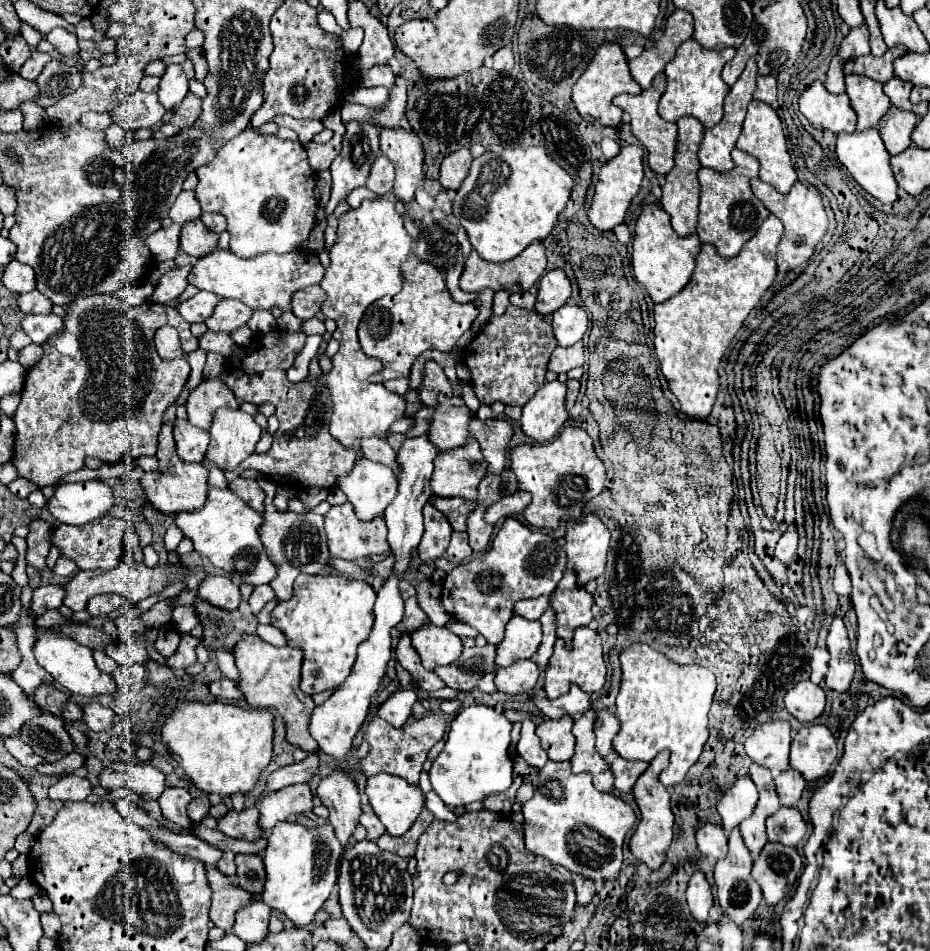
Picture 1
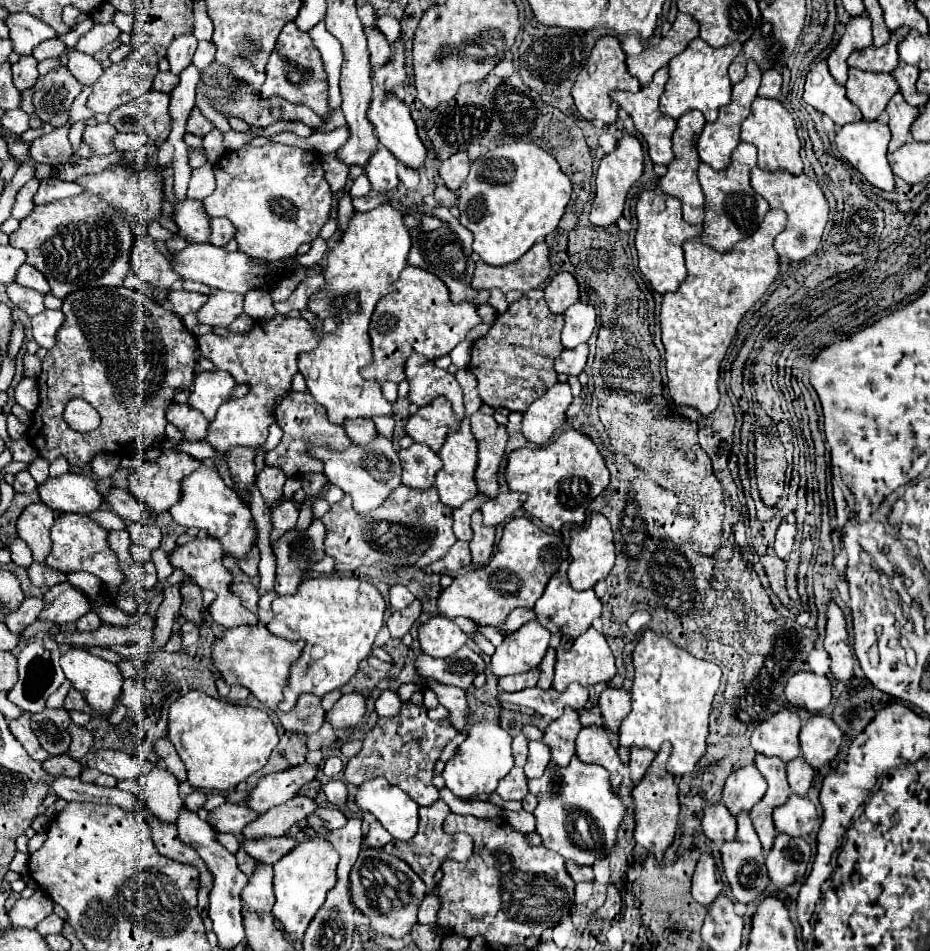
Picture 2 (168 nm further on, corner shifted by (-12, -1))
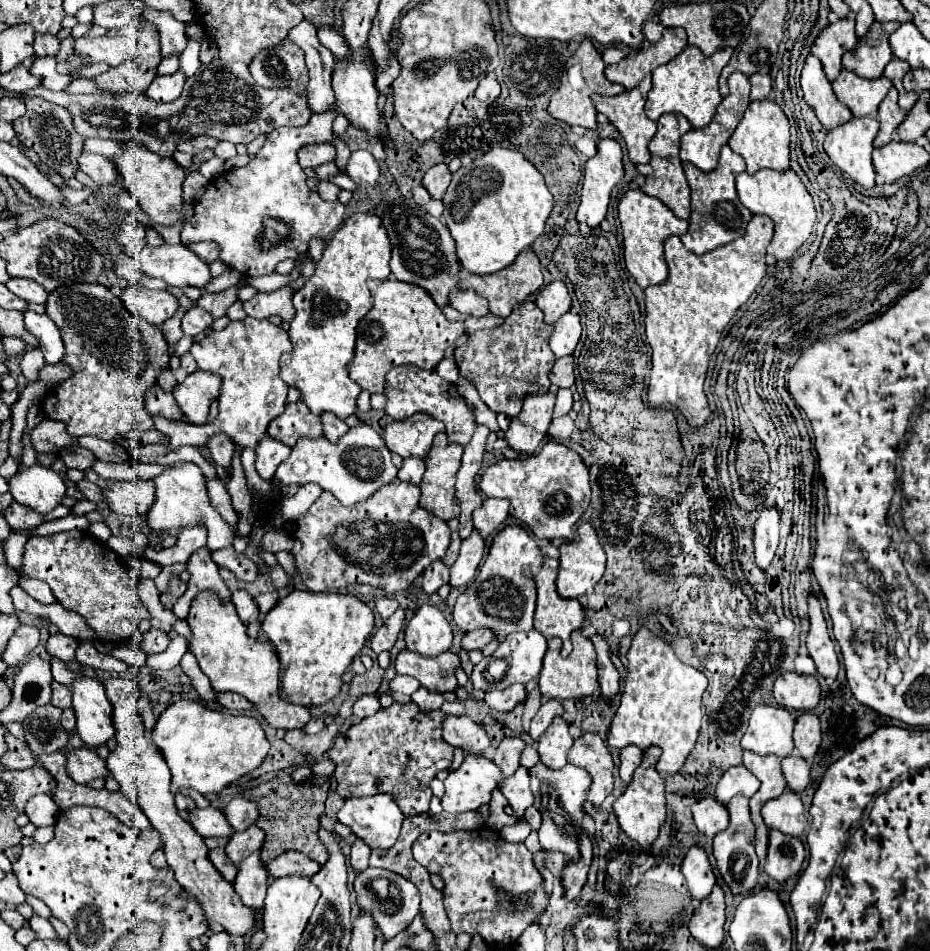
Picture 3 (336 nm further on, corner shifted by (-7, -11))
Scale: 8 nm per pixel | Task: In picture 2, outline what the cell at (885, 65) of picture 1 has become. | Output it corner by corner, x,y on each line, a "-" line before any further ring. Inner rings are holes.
903,25
901,29
895,29
887,41
887,45
883,47
867,47
861,51
851,53
851,57
847,59
849,67
861,69
861,71
875,71
875,73
891,73
897,63
899,63
899,55
897,55
897,45
899,41
907,35
907,27

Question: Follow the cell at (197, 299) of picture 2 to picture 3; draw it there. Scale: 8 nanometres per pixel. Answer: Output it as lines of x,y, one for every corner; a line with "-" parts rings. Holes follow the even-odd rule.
128,287
122,291
120,299
124,299
126,307
146,319
152,325
162,325
166,319
174,317
180,309
180,303
168,291
146,289
146,287

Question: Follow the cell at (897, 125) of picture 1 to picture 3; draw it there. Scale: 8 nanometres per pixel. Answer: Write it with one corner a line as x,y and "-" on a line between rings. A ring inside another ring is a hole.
892,89
886,99
880,103
878,109
878,123
880,123
880,131
874,139
874,147
880,149
886,143
890,143
894,139
894,133
898,129
898,125
906,119
906,111
898,107
898,91

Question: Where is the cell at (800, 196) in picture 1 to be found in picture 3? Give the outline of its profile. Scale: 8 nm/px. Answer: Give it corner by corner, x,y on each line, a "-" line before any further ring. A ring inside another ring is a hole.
762,169
754,175
740,173
736,177
736,191
738,199
744,207
748,207
752,213
768,215
774,221
774,237
768,245
768,255
772,255
776,261
788,261
796,255
796,251
806,243
806,239
814,233
816,223
816,209
814,201
800,181
800,177
790,169
786,173

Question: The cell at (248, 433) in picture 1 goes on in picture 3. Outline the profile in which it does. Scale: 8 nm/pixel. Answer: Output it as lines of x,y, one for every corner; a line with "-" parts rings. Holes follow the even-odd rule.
246,317
244,321
232,321
222,331
210,331
202,341
196,341
190,349
202,371
222,377
220,407
218,417
208,425
196,427
190,423
168,423
168,419
154,419
156,429
170,437
172,449
182,445
206,447
214,435
228,435
234,445
256,449
266,437
266,429
274,417
286,409
289,386
280,379
280,357
292,351
292,341
288,331
272,325
268,319

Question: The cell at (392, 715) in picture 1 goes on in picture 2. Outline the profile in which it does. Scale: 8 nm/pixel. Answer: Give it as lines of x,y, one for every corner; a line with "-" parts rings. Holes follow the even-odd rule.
383,691
375,699
375,711
379,717
393,717
399,713
399,709
401,709
401,699
397,697
395,691

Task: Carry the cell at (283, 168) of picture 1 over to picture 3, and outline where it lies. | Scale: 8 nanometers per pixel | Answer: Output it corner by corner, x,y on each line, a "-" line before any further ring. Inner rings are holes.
338,107
324,113
312,113
306,125
274,129
254,161
246,167
230,169
210,181
202,199
194,205
194,215
182,229
182,243
216,241
222,249
220,259
246,277
268,275
284,259
298,259
314,235
326,237
342,223
342,209
336,203
322,201
306,183
306,173
298,165
298,149
308,143
334,139
332,123

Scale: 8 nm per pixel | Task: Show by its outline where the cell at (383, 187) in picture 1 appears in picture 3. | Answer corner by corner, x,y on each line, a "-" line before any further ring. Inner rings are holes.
354,151
348,161
348,177
360,187
376,187
380,179
380,165
370,151

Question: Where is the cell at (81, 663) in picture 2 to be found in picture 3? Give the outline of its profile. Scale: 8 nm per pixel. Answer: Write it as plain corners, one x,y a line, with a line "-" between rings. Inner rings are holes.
82,675
72,685
72,709
76,711
76,731
86,747
98,747
114,735
112,703
106,697
104,683

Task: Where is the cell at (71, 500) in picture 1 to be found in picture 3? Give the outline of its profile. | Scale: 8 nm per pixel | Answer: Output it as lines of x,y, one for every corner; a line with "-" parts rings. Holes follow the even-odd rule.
38,463
34,467
22,467
8,481
8,485
16,503
26,505
42,515
62,505
62,499
66,497
66,485
62,477

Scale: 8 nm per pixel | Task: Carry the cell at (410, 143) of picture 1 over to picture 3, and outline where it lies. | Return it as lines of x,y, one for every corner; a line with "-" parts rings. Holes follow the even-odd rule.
336,61
334,75
332,75
332,87
334,87
334,93
336,93
336,105
342,111
342,115
354,127
362,127
368,133
370,139
380,139
386,145
390,145
388,127
386,127
386,121
384,121
384,113
378,107
380,93
376,89
374,75
368,71
366,63
360,63
360,61
342,61
342,63
338,63

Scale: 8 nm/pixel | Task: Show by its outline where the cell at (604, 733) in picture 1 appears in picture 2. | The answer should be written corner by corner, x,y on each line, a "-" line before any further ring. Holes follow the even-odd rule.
607,687
599,695
599,707
601,707
601,713
603,713
603,721
613,733
619,731
621,721
631,711
629,699
631,699
631,695
623,689
617,689
617,687

